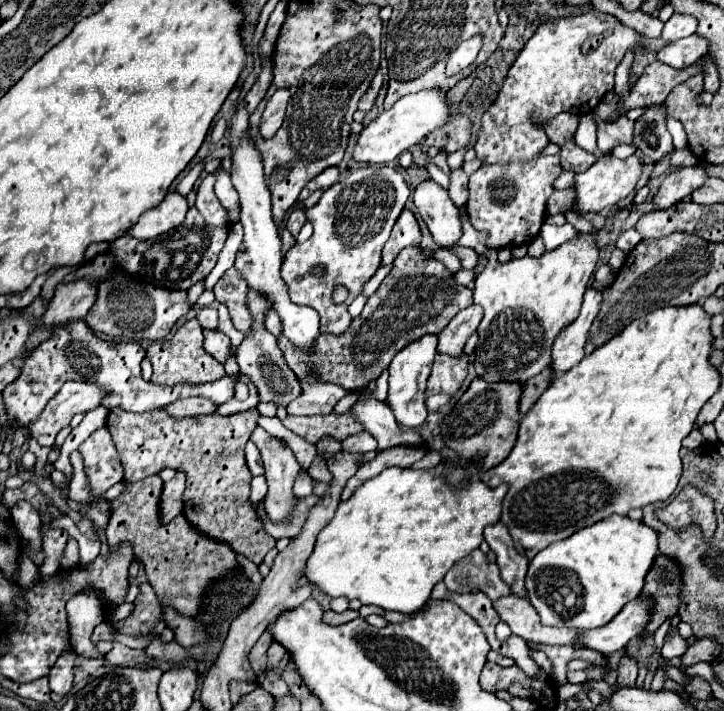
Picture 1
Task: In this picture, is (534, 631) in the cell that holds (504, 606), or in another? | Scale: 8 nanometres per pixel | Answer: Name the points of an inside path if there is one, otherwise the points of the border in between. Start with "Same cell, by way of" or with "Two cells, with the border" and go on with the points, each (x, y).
Same cell, by way of (535, 633)

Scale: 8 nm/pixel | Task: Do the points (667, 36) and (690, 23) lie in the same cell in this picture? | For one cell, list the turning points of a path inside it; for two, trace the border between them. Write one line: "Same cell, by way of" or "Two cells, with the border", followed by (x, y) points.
Same cell, by way of (673, 30)

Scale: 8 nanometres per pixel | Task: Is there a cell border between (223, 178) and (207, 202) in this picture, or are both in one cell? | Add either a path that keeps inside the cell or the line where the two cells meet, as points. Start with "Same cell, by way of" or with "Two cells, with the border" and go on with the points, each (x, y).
Two cells, with the border (218, 169), (219, 172), (214, 182), (214, 192), (220, 204), (228, 213), (230, 224)

